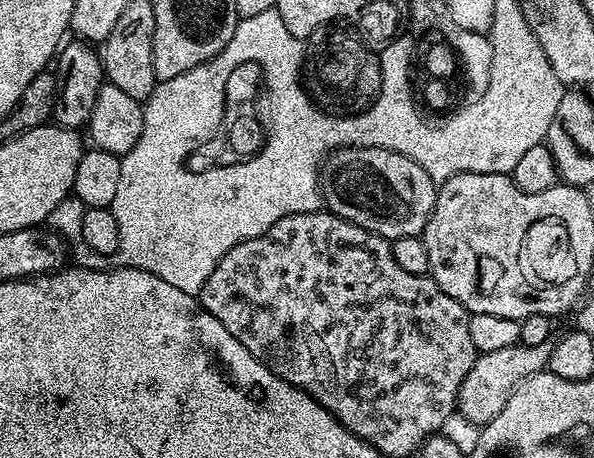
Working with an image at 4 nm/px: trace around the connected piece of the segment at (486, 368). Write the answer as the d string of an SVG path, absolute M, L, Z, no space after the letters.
M520 342L507 349L495 349L495 353L478 354L475 365L471 365L471 373L467 373L457 394L457 411L472 423L490 423L503 410L503 405L507 405L511 393L515 393L524 379L548 368L552 348L552 342L530 347Z

